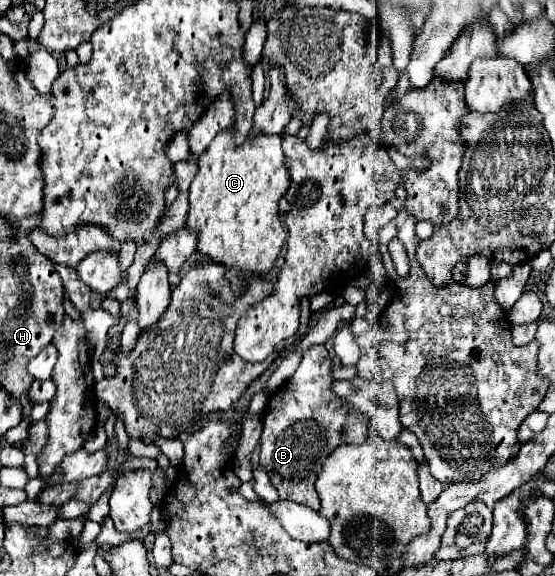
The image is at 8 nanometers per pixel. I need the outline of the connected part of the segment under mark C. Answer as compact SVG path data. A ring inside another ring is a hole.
M234 124L226 130L220 130L212 144L198 156L198 174L190 186L190 206L186 224L200 234L198 250L210 260L222 262L228 268L228 280L232 280L234 292L242 292L242 278L250 274L266 274L282 250L286 232L278 214L278 202L288 190L290 176L284 164L280 134L250 134L244 144L234 144L234 132Z

